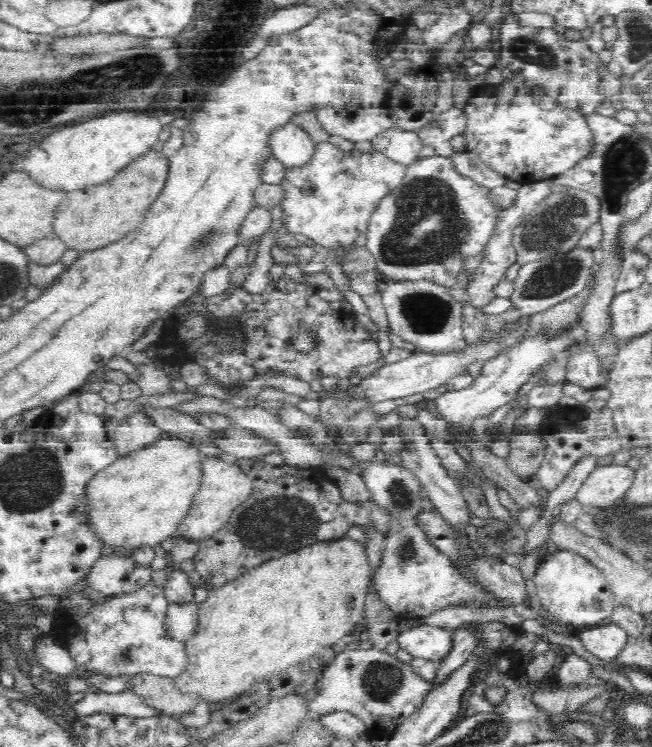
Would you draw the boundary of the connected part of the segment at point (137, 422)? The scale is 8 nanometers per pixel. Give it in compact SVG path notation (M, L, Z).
M146 412L127 416L119 422L114 434L115 447L121 457L139 451L161 439L163 431L151 420Z

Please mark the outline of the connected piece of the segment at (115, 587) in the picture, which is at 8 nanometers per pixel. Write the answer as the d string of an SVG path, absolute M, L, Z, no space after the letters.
M114 554L112 556L101 556L88 572L88 583L90 583L92 590L96 590L104 596L134 592L150 582L150 573L152 571L149 565L142 566L138 564L138 561L132 555L128 558L114 556Z

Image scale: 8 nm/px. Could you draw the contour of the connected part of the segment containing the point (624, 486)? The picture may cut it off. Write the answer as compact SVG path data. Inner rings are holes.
M627 465L596 467L578 490L576 501L588 511L606 511L616 505L633 485L635 471Z

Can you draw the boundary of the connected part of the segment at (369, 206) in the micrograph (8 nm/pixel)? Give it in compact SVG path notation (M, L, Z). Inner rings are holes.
M328 142L317 144L316 154L311 164L306 168L292 168L289 170L282 187L286 189L286 196L282 200L283 216L279 224L289 230L289 238L293 235L304 235L316 243L330 249L335 254L344 246L353 246L360 234L368 232L372 216L378 210L380 203L403 182L407 165L390 160L383 152L376 150L359 152L353 150L344 152Z

